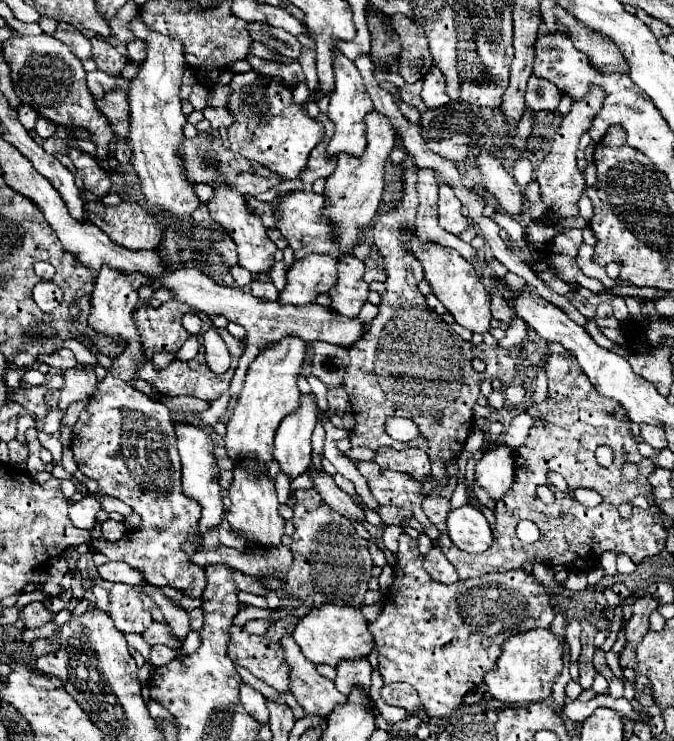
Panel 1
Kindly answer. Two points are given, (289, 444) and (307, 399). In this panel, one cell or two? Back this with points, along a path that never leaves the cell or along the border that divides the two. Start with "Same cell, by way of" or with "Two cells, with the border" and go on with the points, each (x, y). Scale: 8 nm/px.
Same cell, by way of (298, 439)

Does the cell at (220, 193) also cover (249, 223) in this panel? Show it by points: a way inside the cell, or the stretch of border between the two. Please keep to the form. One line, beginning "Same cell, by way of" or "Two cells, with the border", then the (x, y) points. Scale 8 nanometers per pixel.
Same cell, by way of (231, 212)

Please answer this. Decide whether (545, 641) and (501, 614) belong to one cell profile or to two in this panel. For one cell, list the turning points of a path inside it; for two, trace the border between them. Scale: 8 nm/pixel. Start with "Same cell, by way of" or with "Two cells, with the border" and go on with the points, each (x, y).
Two cells, with the border (484, 681), (485, 674), (494, 668), (497, 658), (501, 655), (501, 648), (505, 640), (508, 640), (511, 636), (524, 634), (534, 629), (549, 629)

